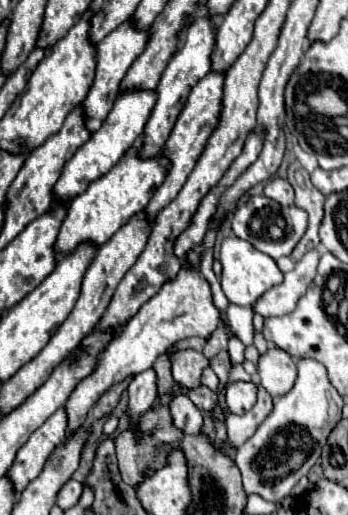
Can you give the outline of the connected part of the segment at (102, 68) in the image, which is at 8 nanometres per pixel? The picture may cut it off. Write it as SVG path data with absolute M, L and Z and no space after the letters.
M131 20L123 22L117 30L113 30L113 34L109 34L101 44L97 44L95 80L93 80L87 96L85 96L83 102L81 102L83 118L85 118L85 128L87 128L89 132L95 132L95 130L101 128L105 116L107 116L109 110L113 108L115 98L119 96L121 78L127 74L129 66L133 64L133 60L137 58L137 54L141 54L141 50L145 50L145 30L135 30Z

